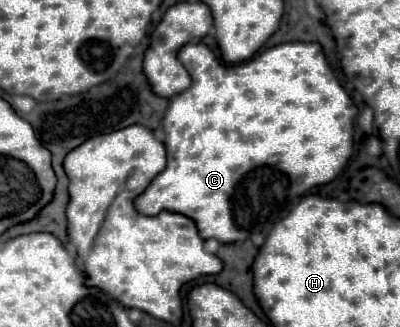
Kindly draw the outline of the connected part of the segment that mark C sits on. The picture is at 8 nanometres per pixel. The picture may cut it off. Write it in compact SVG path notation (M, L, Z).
M187 43L181 51L179 51L179 61L183 63L183 67L189 71L193 83L189 89L185 89L183 93L175 95L171 99L169 109L165 111L163 117L163 129L165 129L165 147L167 147L167 167L165 171L161 171L153 183L147 187L147 191L137 197L135 207L139 213L143 215L157 215L161 211L173 211L173 213L183 213L187 217L191 217L203 239L217 239L221 243L233 243L233 241L245 241L249 239L251 233L269 233L271 227L289 215L289 211L295 205L295 191L297 191L297 203L299 199L317 185L325 185L329 181L333 181L337 177L337 173L342 171L347 165L353 154L353 119L357 115L357 107L351 101L351 97L345 93L345 89L339 85L337 77L333 75L325 53L321 49L319 43L281 43L275 45L271 49L265 49L263 53L255 55L253 59L245 61L245 63L237 63L237 65L229 65L229 63L221 63L213 51L203 45L203 43Z

